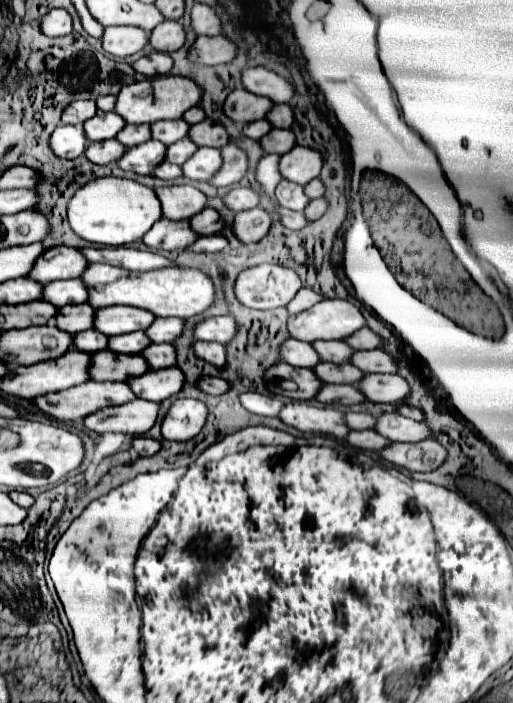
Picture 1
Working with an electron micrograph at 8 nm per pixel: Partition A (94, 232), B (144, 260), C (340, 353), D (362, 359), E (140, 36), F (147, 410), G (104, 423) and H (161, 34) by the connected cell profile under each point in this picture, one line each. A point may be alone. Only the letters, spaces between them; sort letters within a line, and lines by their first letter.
A
B
C
D
E
F G
H

